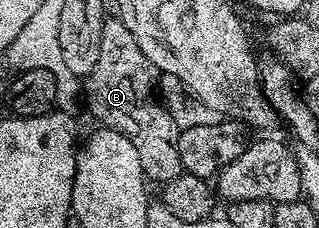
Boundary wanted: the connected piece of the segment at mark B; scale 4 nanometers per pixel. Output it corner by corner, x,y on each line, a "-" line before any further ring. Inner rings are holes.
116,16
106,17
103,24
103,40
99,40
99,60
95,68
87,75
83,82
83,102
89,105
89,110
98,118
100,125
105,128
112,127
114,130
123,132
131,144
135,144
135,152
139,152
139,164
143,164
143,172
150,183
164,184
175,180
183,171
179,160
179,148
177,147
177,135
179,133
176,124
165,107
156,97
149,95
149,86
145,82
156,83
158,71
153,69
151,60
143,56
143,48
131,36
127,24
123,24

